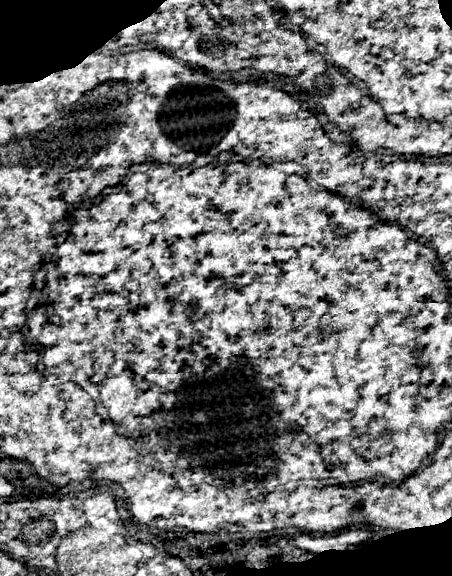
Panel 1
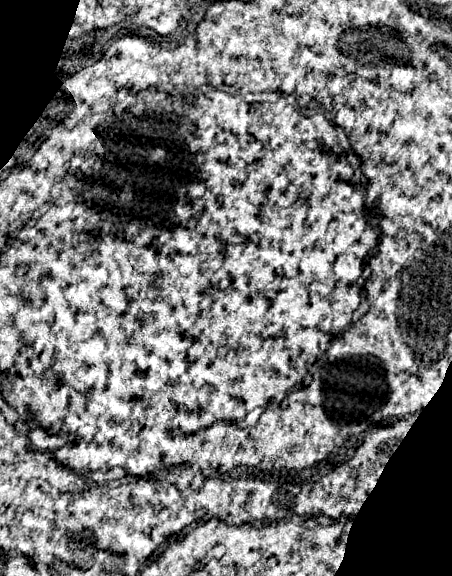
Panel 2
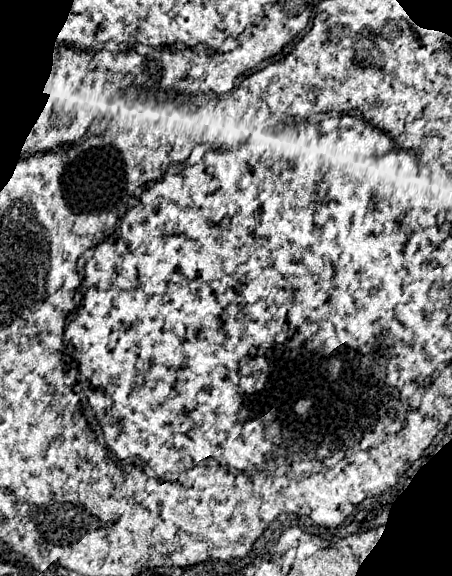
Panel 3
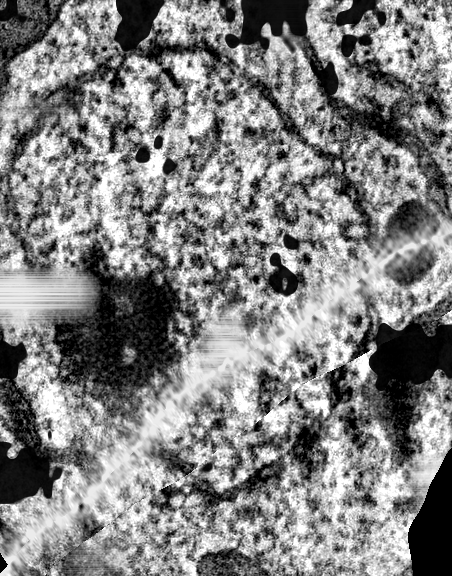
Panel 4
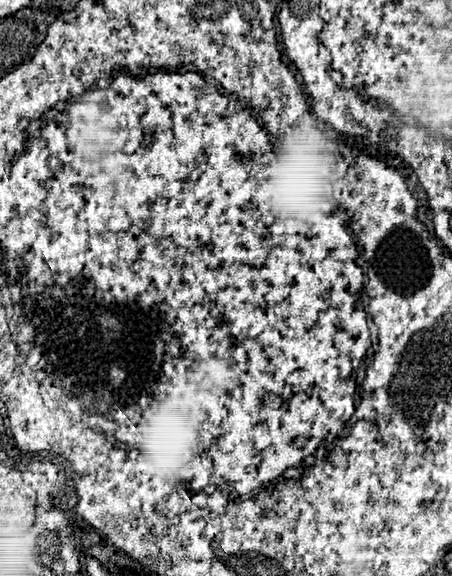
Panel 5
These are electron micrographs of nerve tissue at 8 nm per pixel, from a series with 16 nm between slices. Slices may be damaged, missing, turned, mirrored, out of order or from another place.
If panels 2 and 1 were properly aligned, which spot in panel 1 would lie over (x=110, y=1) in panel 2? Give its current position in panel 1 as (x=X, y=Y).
(x=127, y=560)

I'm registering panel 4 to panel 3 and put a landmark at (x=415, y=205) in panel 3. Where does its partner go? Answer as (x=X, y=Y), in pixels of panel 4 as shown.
(x=122, y=103)

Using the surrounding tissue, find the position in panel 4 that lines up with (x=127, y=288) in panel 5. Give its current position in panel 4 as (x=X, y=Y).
(x=138, y=265)

